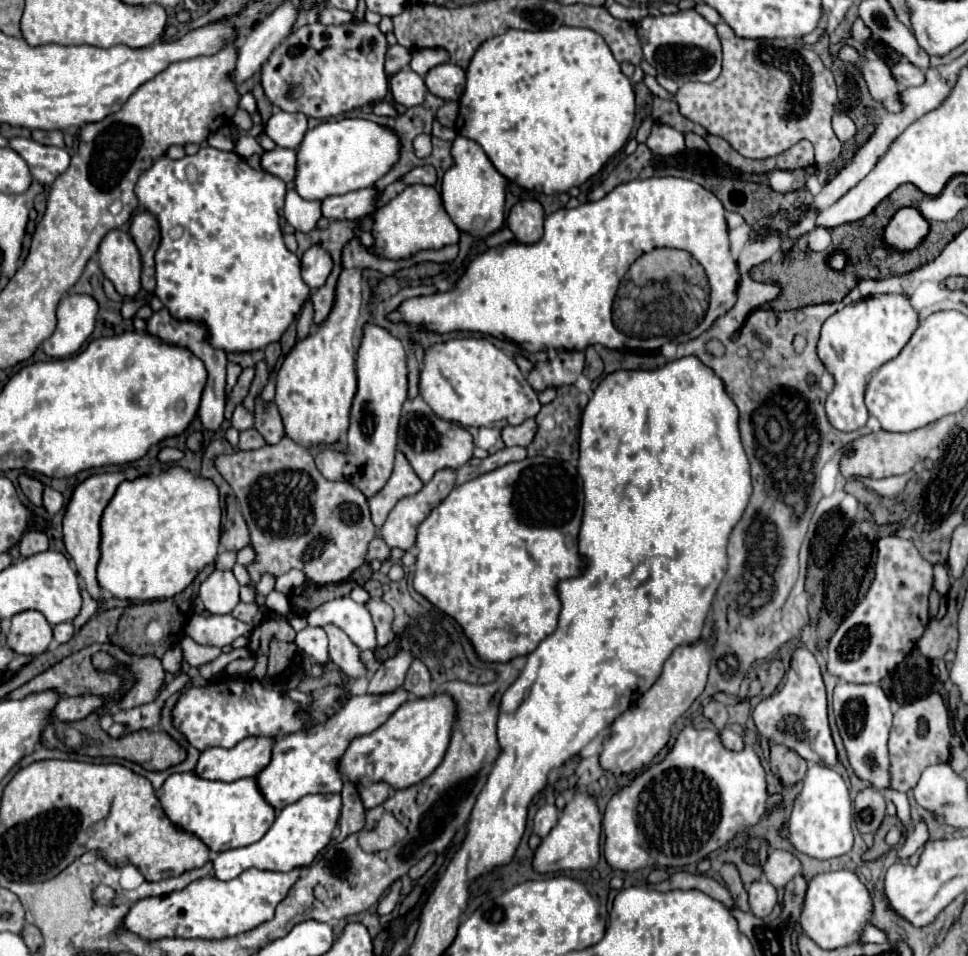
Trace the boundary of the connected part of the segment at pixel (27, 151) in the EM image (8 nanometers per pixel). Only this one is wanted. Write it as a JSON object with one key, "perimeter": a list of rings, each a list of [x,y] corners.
{"perimeter":[[[12,138],[10,148],[26,160],[32,178],[40,184],[52,184],[70,166],[70,154],[64,148],[44,146],[32,138]]]}

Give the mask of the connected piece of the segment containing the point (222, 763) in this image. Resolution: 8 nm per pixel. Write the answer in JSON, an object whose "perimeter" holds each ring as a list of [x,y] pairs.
{"perimeter":[[[246,738],[234,748],[208,748],[200,754],[196,776],[204,780],[234,782],[240,778],[254,778],[268,762],[272,738]]]}

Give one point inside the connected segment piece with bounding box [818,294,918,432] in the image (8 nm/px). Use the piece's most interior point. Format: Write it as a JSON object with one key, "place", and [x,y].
{"place":[858,339]}

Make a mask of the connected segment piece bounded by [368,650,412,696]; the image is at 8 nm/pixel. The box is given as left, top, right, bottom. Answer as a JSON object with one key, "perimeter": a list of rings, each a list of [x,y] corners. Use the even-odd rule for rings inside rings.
{"perimeter":[[[404,650],[398,652],[394,658],[388,658],[386,662],[382,662],[378,672],[370,678],[368,694],[380,696],[380,694],[390,694],[390,692],[396,692],[398,688],[402,688],[410,662],[412,662],[412,658]]]}

